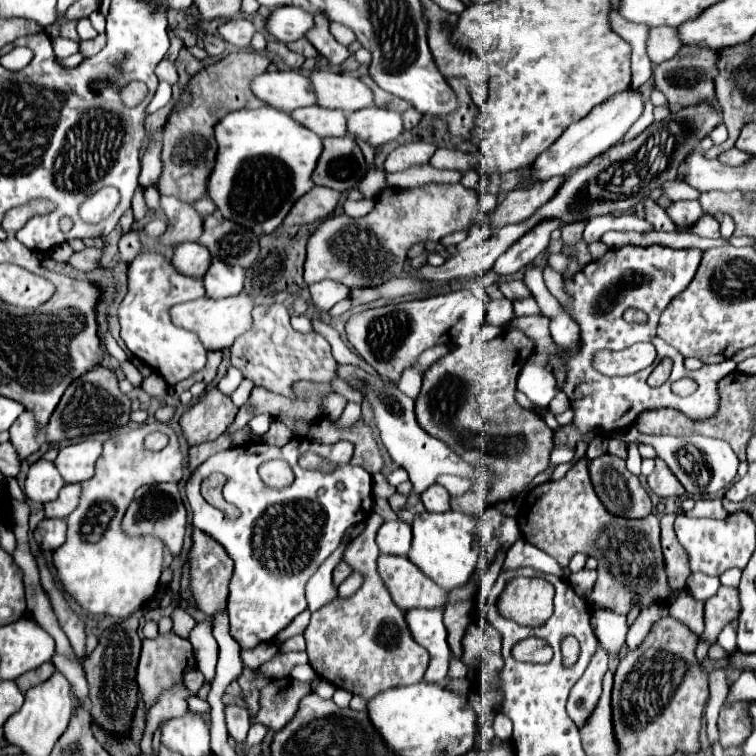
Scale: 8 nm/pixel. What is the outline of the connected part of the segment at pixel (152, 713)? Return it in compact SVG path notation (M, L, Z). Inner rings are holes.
M176 683L174 687L160 693L160 699L148 711L146 733L144 733L144 739L142 739L142 753L152 751L150 749L152 747L152 735L160 727L162 721L172 719L172 717L180 717L180 715L184 715L188 711L188 699L192 695L194 693L184 683Z

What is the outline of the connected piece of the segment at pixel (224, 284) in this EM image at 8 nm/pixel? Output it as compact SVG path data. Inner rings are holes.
M214 261L204 275L206 295L212 299L238 295L244 287L244 275L246 275L246 269L242 267Z

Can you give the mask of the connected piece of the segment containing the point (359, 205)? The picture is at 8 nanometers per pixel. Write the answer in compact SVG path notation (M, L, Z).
M362 199L362 201L346 201L344 213L350 217L364 217L374 209L374 199Z

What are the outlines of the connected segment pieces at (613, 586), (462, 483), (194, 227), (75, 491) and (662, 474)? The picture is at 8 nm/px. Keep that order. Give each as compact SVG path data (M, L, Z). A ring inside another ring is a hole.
M580 459L560 481L546 481L530 489L516 521L522 537L554 557L560 567L566 567L576 553L594 557L598 561L598 579L588 603L592 601L594 609L608 607L614 613L628 615L634 601L646 607L670 595L660 551L660 521L654 513L644 519L614 517L594 493L586 463L586 459Z
M442 475L436 479L438 485L446 487L446 491L450 491L452 497L458 497L458 495L464 495L468 489L470 489L470 481L466 479L460 479L460 477L454 477L454 475Z
M162 197L160 205L164 213L170 213L170 225L162 235L162 243L178 245L200 239L204 217L194 209L194 205L184 203L176 197Z
M74 483L74 485L64 485L58 499L44 503L44 511L46 517L68 517L80 503L80 495L82 495L82 485Z
M656 457L654 461L656 461L656 467L648 475L648 487L658 497L682 497L686 491L684 487L680 487L680 483L676 483L676 475L672 475L668 467L664 467L664 461L660 457Z

